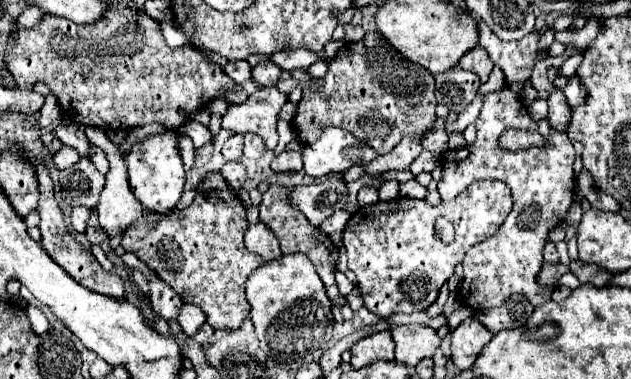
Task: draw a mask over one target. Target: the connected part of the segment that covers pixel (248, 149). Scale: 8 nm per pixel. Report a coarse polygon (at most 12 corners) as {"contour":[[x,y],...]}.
{"contour":[[244,134],[244,156],[260,158],[264,140],[254,134]]}

